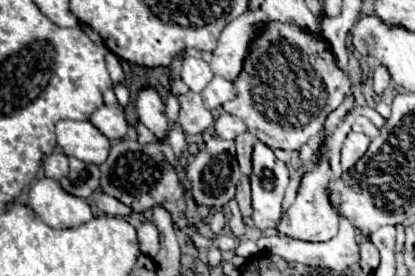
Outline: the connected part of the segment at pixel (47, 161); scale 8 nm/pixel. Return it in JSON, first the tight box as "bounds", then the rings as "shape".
{"bounds":[44,151,70,181],"shape":[[[56,151],[56,153],[50,153],[50,155],[44,157],[44,173],[46,173],[46,177],[58,181],[58,179],[66,177],[68,171],[70,171],[68,169],[68,157],[64,153]]]}

